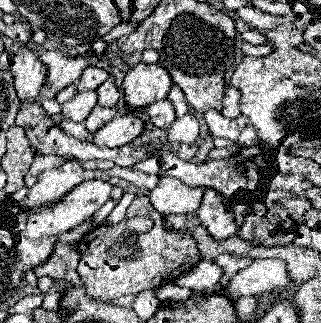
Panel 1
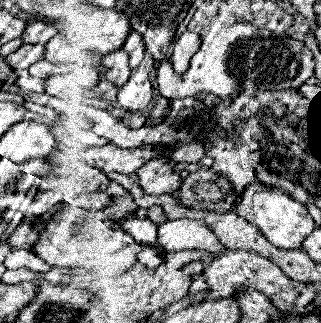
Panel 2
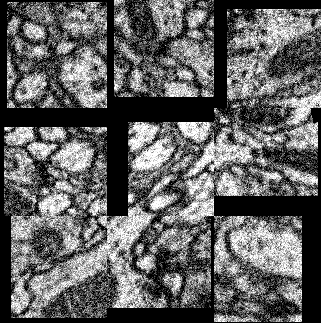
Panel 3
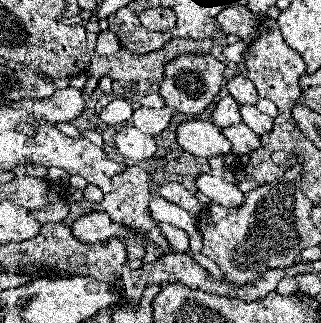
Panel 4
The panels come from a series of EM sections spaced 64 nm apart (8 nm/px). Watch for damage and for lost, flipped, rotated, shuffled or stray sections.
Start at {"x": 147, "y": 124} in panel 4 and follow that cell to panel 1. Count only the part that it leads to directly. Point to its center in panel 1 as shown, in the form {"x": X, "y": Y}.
{"x": 162, "y": 113}

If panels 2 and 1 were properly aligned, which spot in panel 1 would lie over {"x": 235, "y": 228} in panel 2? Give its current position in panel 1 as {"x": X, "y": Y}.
{"x": 301, "y": 258}

